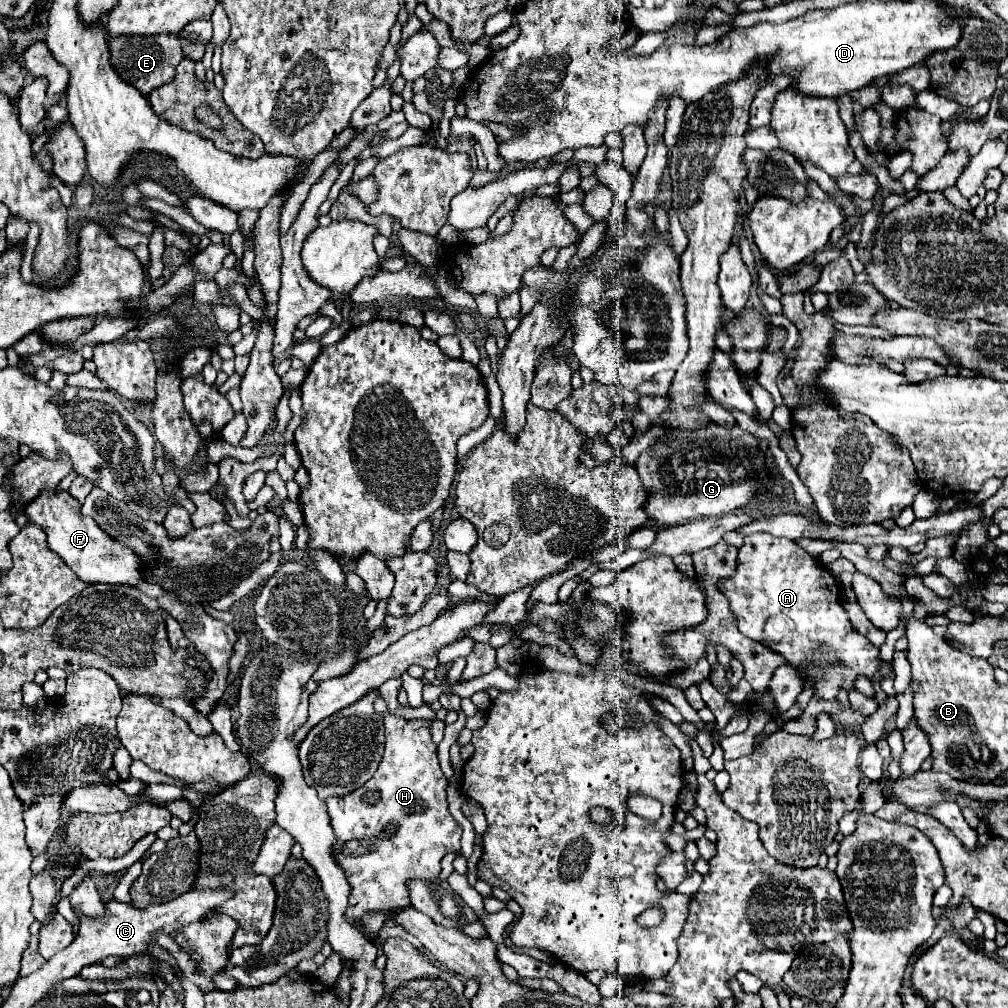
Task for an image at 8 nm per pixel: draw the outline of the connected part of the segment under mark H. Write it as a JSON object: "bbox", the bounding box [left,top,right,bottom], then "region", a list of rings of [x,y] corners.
{"bbox":[327,698,461,922],"region":[[[375,698],[375,710],[383,716],[385,724],[385,752],[377,772],[359,790],[343,798],[327,800],[331,824],[337,836],[335,858],[345,870],[347,880],[353,888],[351,908],[347,910],[347,918],[351,922],[361,920],[369,910],[381,910],[385,918],[391,918],[395,912],[411,906],[405,882],[409,878],[437,878],[441,872],[441,858],[449,852],[461,850],[461,826],[449,814],[447,780],[439,768],[437,746],[429,738],[433,720],[405,720],[401,716],[393,716],[383,698]]]}

